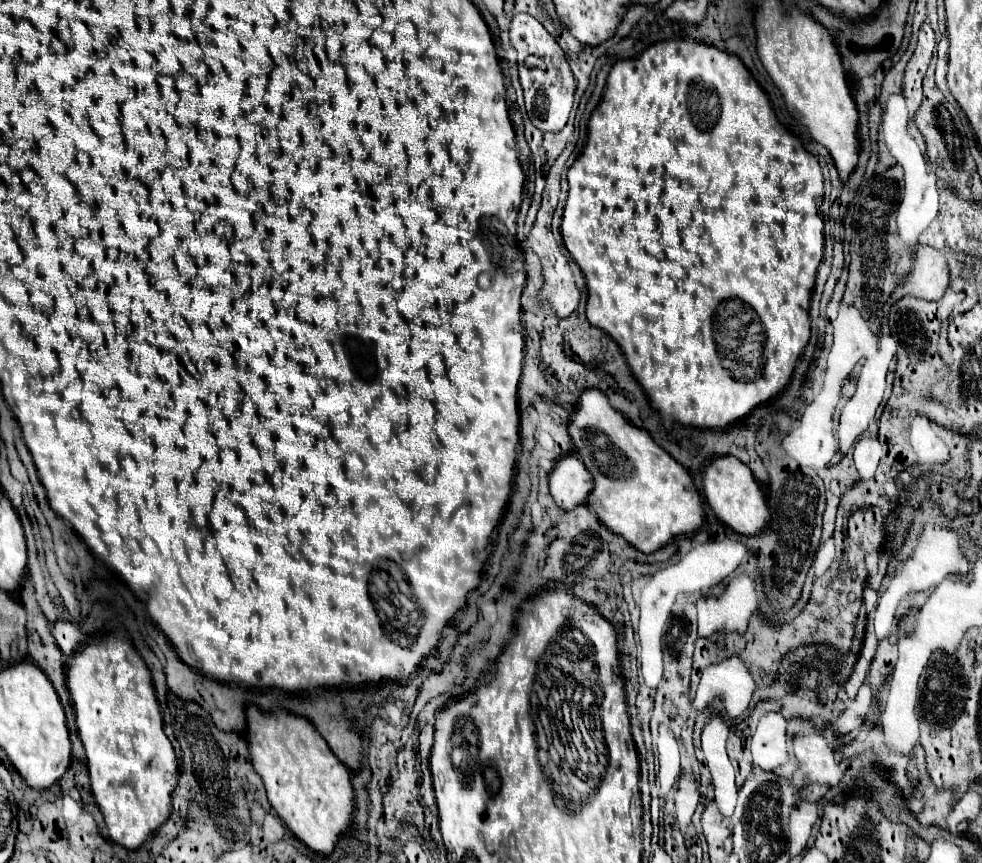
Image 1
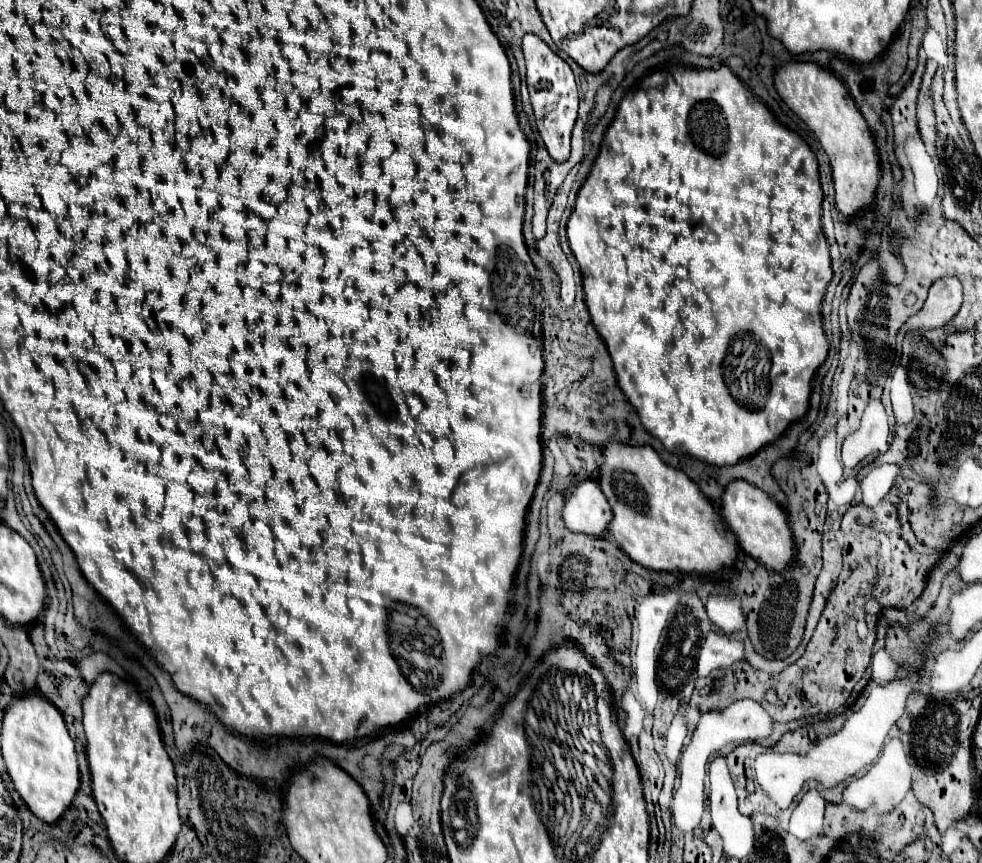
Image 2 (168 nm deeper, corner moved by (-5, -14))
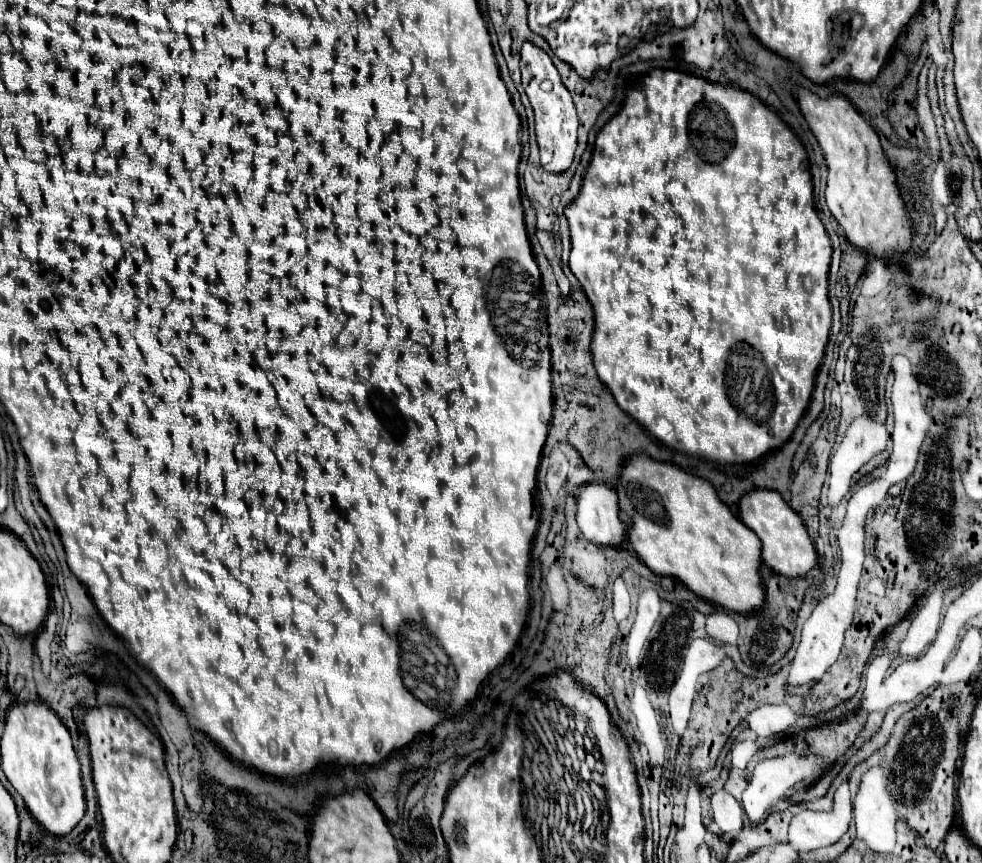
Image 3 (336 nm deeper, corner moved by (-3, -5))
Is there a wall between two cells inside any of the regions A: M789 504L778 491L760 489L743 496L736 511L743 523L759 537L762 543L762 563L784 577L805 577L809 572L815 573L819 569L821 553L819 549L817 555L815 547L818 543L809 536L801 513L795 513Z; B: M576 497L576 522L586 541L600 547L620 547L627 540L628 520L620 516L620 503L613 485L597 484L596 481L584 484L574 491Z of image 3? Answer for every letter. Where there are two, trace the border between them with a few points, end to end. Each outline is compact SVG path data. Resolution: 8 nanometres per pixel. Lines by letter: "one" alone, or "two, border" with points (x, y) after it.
A: one
B: one

